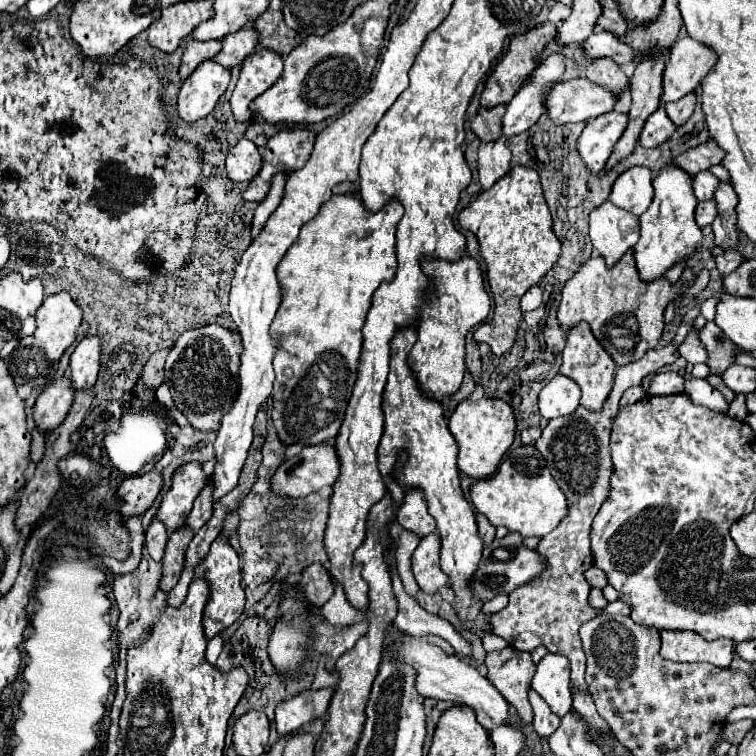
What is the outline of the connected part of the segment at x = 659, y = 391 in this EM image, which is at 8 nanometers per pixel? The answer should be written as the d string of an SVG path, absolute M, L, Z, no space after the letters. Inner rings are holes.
M656 373L650 381L648 395L678 395L684 391L684 377L678 373Z

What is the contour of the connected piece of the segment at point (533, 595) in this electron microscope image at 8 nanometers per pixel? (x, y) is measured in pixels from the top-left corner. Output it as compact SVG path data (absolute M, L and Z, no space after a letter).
M670 343L660 349L650 349L642 359L634 363L618 367L614 389L610 397L606 399L600 413L592 413L592 411L586 411L584 407L578 407L570 415L552 419L544 427L542 437L536 441L536 449L542 453L542 457L546 457L550 473L554 475L560 489L566 493L570 513L552 533L542 537L536 549L542 557L546 557L548 567L530 583L510 593L508 605L500 613L492 615L492 627L498 637L506 639L508 645L518 651L530 653L538 645L544 645L550 653L564 655L570 661L570 691L578 689L578 691L588 693L586 681L584 681L586 657L582 651L578 629L584 621L598 615L598 611L592 609L588 603L590 585L584 577L584 571L592 567L590 525L600 505L610 493L608 483L612 475L612 457L610 457L612 419L620 409L622 393L630 385L640 385L646 375L654 373L656 369L662 369L664 365L674 363L678 357L680 355L678 355L676 345Z

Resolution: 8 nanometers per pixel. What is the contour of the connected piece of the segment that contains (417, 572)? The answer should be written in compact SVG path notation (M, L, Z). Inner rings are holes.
M432 533L418 543L418 547L410 559L412 573L414 573L418 587L430 595L448 583L448 577L440 571L438 553L440 553L440 537L436 533Z

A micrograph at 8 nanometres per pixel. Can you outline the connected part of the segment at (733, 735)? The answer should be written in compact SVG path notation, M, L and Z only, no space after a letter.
M742 719L742 721L726 725L724 731L722 731L722 741L728 741L732 745L740 745L742 739L744 739L744 735L754 726L754 723L750 719Z

